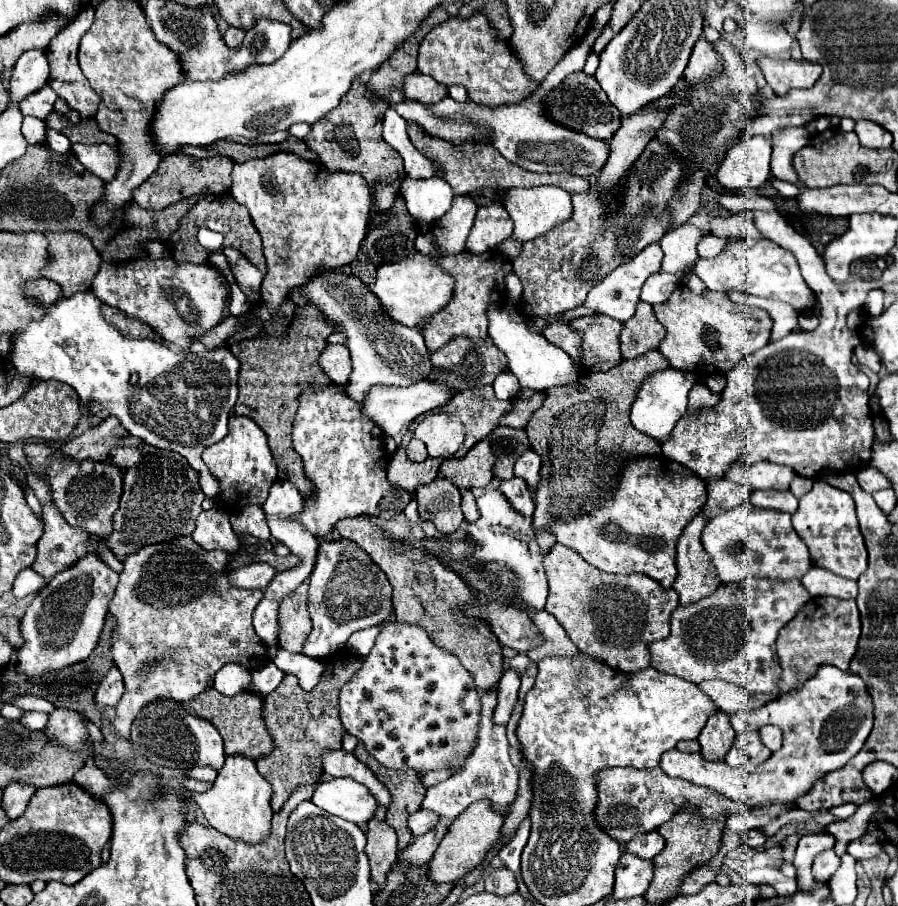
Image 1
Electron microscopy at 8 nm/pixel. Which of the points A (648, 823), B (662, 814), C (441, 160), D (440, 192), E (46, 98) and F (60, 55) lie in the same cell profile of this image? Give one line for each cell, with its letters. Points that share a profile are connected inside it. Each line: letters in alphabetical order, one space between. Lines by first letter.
A B
C
D
E
F

